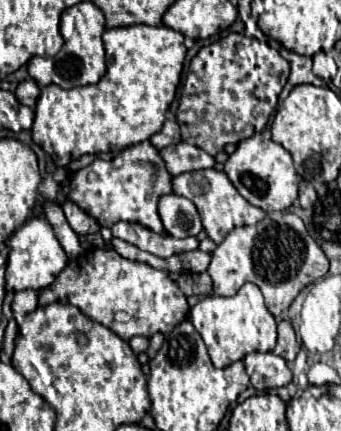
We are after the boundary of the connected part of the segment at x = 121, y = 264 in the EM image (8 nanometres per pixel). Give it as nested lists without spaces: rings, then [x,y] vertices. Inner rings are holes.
[[[86,249],[82,257],[70,259],[56,275],[56,281],[38,291],[38,307],[56,301],[76,305],[88,319],[112,329],[124,341],[136,335],[150,339],[154,333],[172,331],[180,321],[188,319],[190,311],[186,295],[170,279],[168,271],[124,259],[114,249]]]

